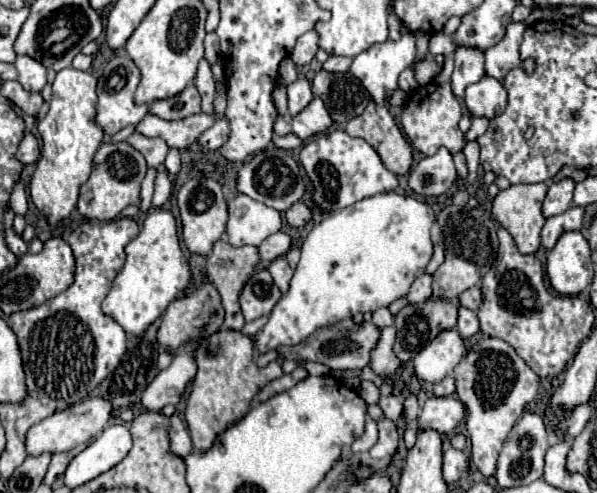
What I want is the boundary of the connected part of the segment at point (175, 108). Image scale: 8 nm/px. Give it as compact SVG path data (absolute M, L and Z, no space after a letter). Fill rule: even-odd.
M188 84L180 94L166 100L156 100L150 106L150 112L162 120L182 120L200 112L200 94L194 84Z

